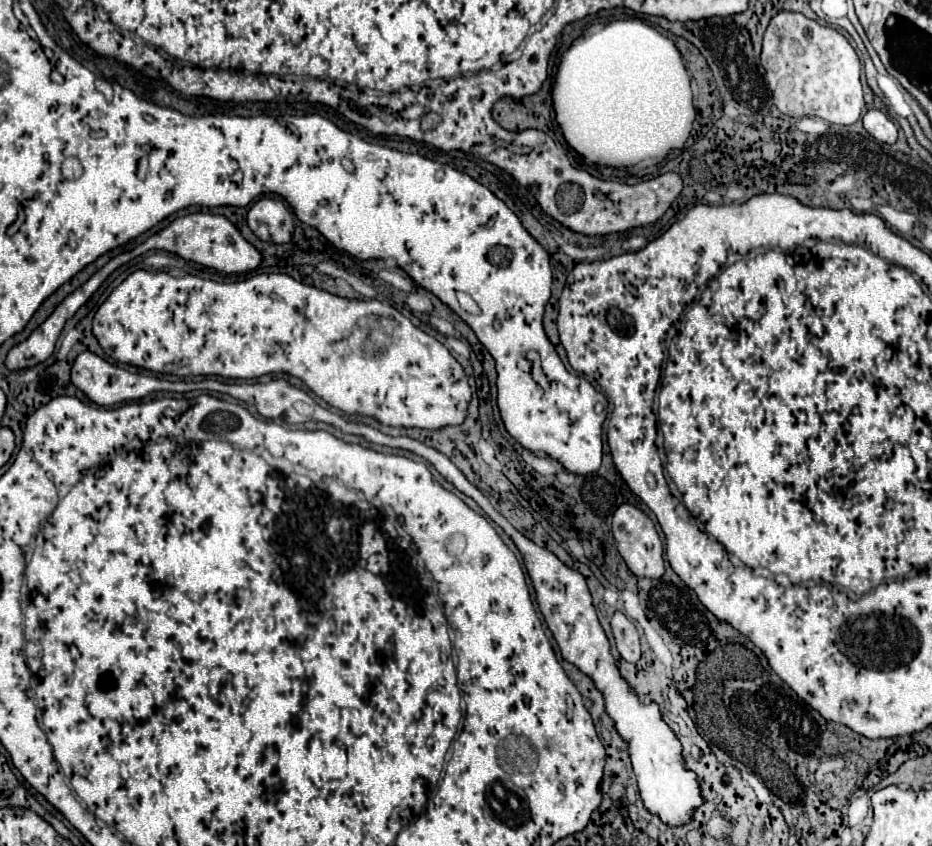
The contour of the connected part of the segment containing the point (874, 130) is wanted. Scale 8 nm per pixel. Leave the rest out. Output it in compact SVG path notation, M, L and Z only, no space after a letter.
M870 108L862 120L864 120L864 128L868 130L868 134L874 136L878 142L886 142L886 144L896 142L898 128L882 110Z

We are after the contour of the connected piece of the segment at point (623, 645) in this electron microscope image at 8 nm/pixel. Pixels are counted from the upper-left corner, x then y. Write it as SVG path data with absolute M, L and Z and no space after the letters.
M614 612L612 616L612 634L616 640L616 648L626 662L640 660L640 636L636 626L622 614Z

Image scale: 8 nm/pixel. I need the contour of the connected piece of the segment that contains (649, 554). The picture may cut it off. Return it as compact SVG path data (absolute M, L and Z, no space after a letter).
M622 504L612 518L612 534L616 540L616 548L632 574L640 578L660 578L664 574L664 546L658 538L654 522L640 508Z

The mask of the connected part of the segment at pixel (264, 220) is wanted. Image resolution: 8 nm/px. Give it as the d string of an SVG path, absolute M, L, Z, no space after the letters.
M261 198L248 210L250 230L264 242L290 242L294 232L292 214L279 198Z

